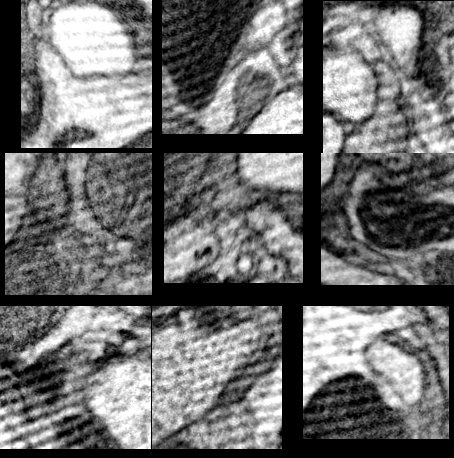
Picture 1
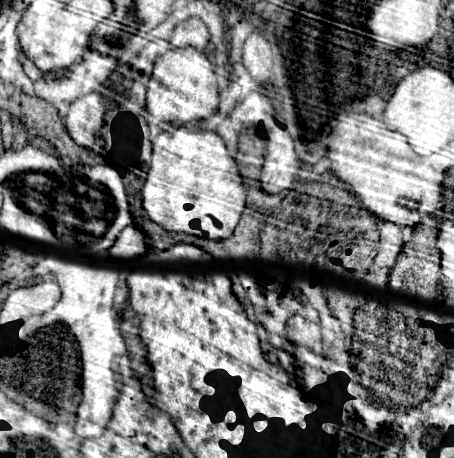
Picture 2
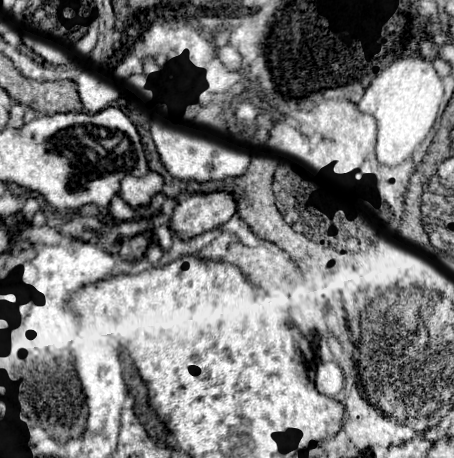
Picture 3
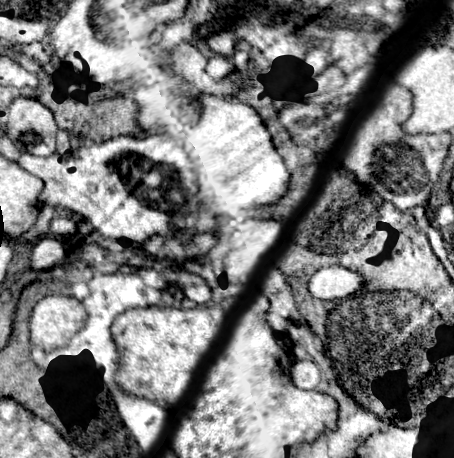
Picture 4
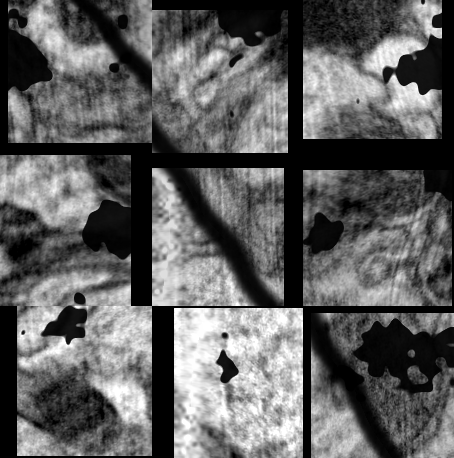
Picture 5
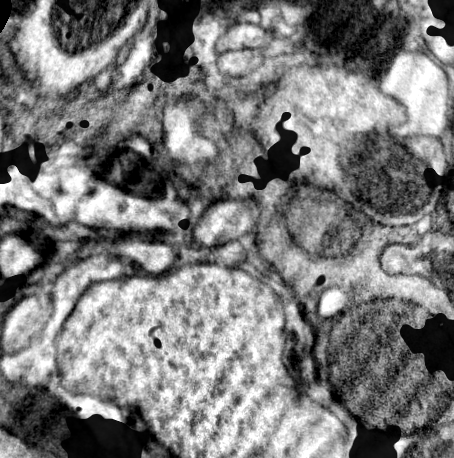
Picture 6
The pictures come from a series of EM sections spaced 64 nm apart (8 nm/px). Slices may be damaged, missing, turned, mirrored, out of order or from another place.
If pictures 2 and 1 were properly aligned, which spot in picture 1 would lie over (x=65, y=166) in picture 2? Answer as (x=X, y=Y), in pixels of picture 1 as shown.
(x=416, y=188)

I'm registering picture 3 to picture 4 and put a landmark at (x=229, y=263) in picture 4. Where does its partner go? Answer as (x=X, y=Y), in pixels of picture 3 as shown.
(x=184, y=216)

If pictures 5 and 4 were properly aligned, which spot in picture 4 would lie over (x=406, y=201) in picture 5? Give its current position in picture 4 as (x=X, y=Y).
(x=404, y=187)

